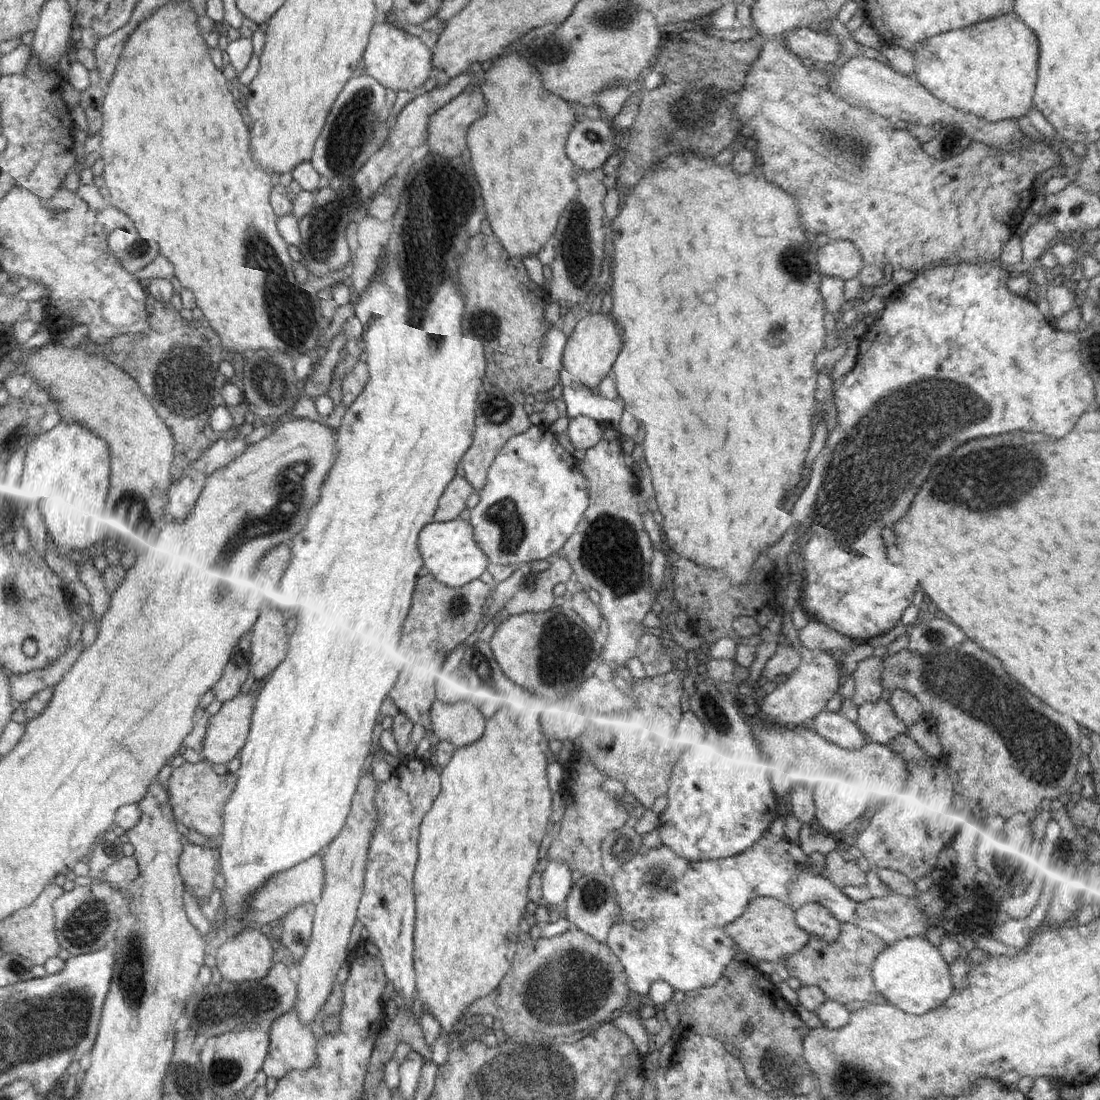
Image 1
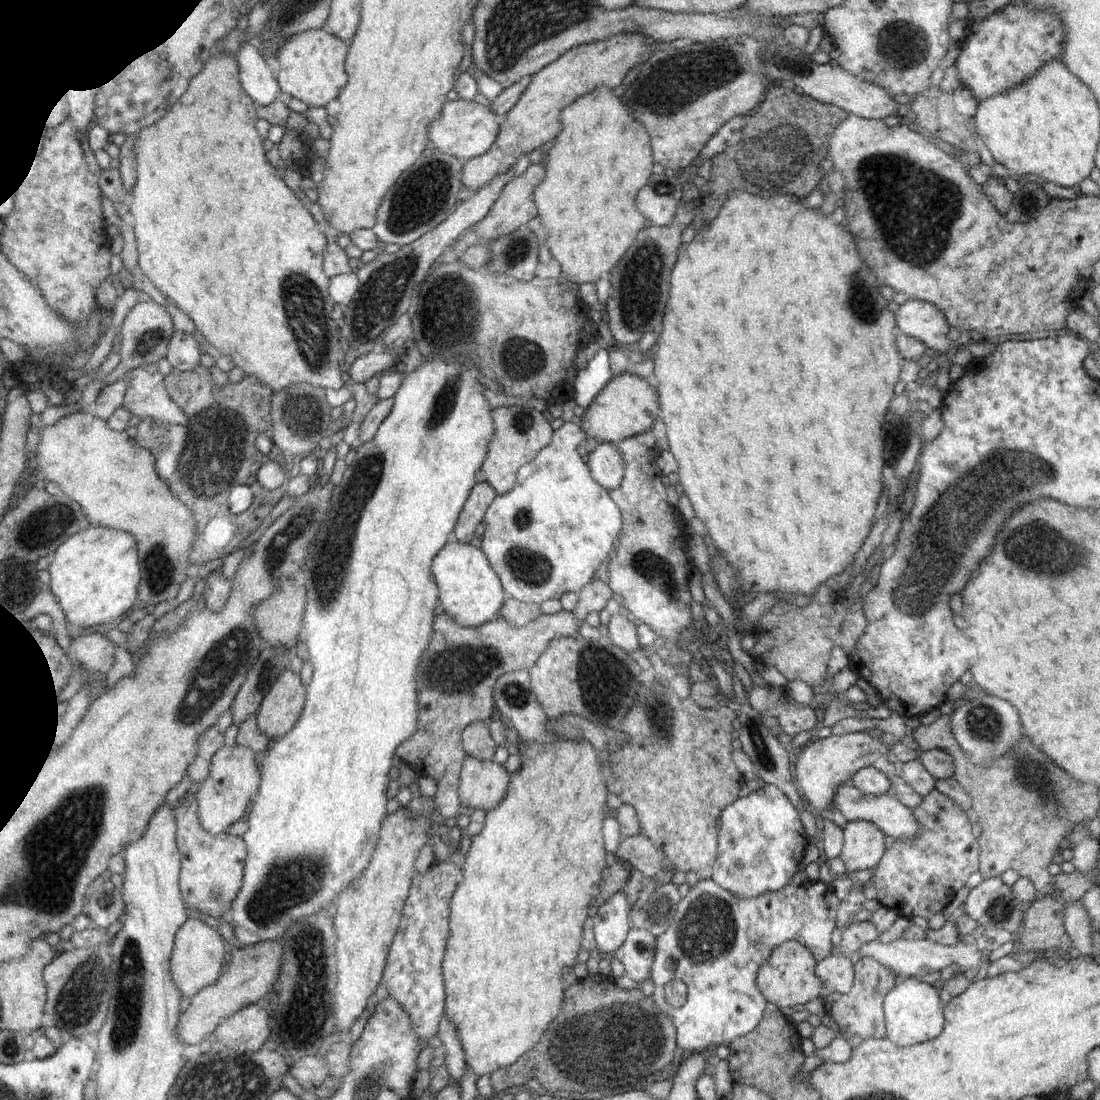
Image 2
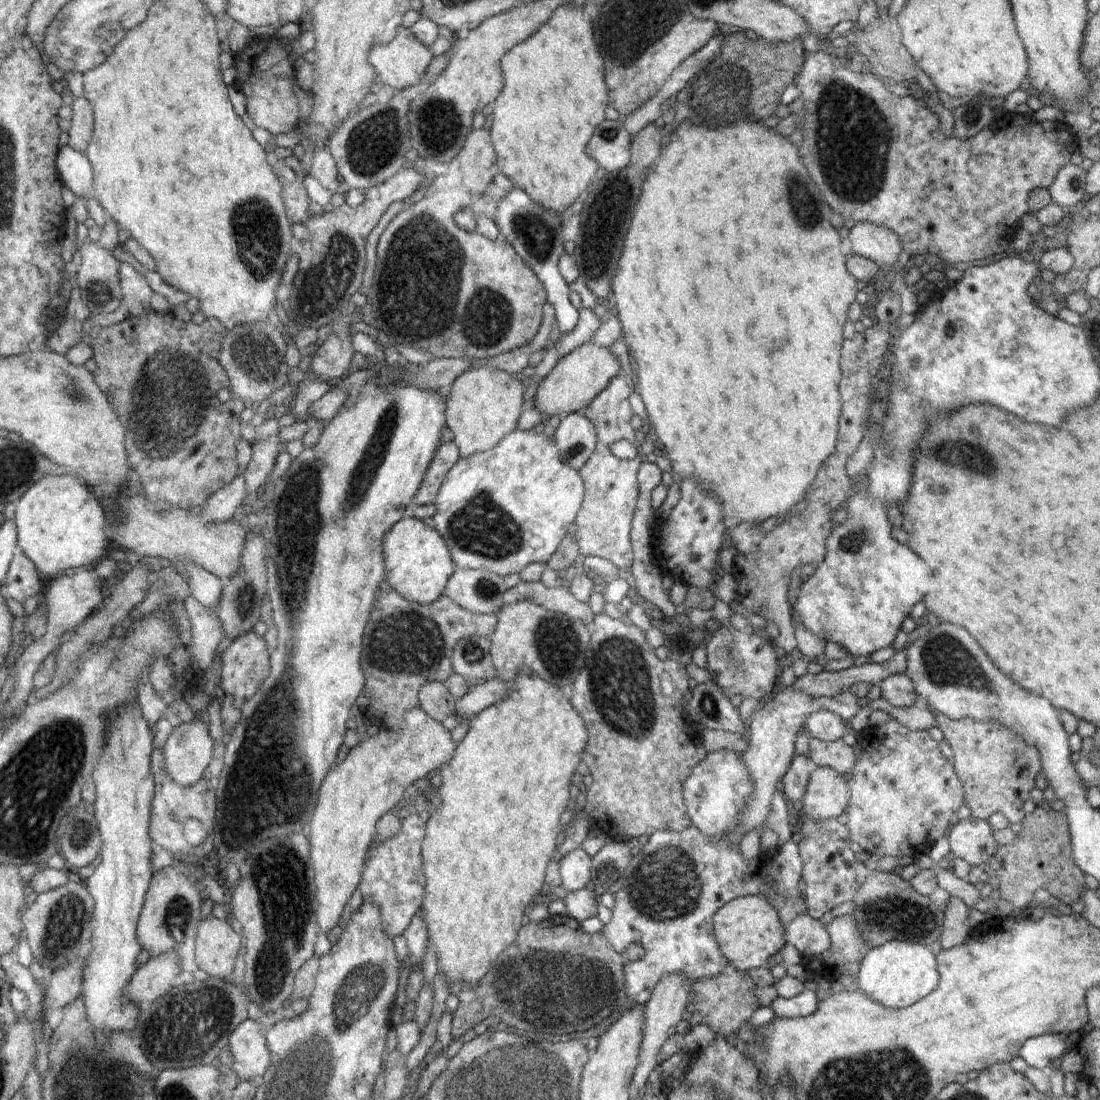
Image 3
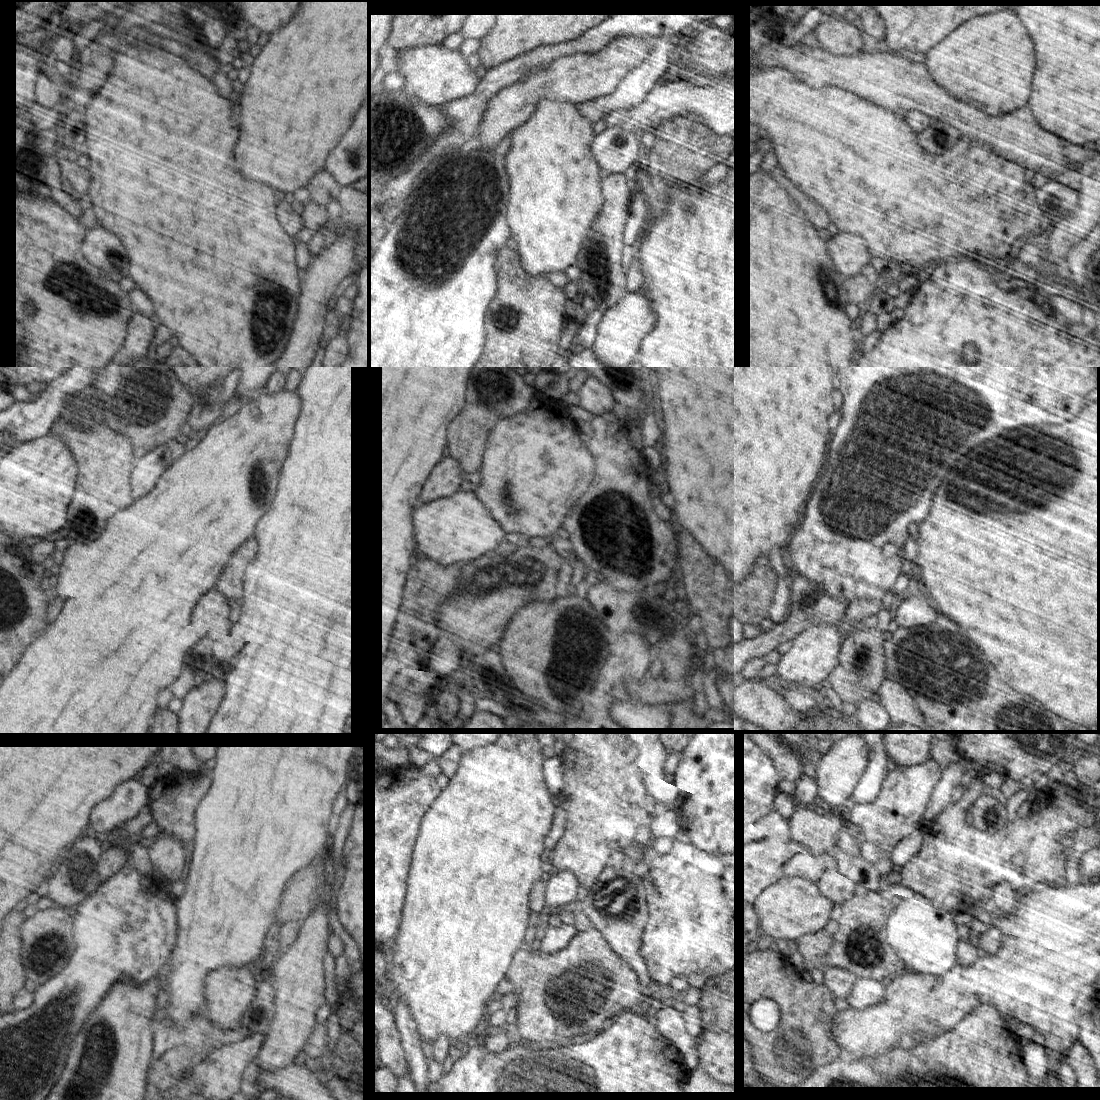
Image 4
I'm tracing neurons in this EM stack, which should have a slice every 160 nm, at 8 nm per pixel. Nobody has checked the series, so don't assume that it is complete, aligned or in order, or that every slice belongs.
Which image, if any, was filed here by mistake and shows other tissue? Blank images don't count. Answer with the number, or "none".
none

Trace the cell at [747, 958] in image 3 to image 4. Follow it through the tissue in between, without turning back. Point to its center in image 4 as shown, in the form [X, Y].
[792, 907]

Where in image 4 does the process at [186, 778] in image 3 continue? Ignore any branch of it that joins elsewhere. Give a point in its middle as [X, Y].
[200, 706]

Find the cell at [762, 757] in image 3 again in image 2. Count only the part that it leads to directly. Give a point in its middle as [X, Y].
[821, 766]

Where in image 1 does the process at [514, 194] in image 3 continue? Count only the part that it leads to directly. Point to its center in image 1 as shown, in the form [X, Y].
[579, 401]

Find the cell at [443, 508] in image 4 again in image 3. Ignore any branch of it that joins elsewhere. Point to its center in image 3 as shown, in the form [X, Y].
[419, 562]

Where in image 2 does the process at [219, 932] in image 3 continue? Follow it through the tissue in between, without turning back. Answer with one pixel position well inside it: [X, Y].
[245, 1032]

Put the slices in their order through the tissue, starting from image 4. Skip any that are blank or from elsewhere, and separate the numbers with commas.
4, 1, 2, 3

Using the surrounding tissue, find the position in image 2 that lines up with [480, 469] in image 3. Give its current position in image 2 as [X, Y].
[516, 501]

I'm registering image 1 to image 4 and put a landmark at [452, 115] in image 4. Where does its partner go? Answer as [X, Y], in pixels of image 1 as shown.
[426, 102]

